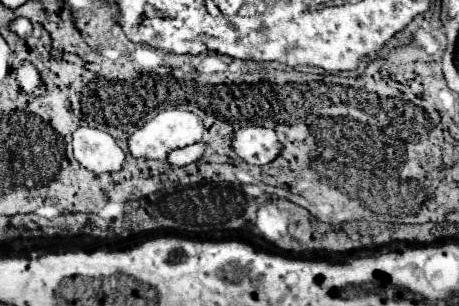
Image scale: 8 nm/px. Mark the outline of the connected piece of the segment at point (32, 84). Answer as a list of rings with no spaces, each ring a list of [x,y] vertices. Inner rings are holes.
[[[23,61],[17,67],[17,85],[23,93],[31,95],[31,97],[41,97],[45,95],[45,83],[41,73],[37,71],[37,67],[31,61]]]

